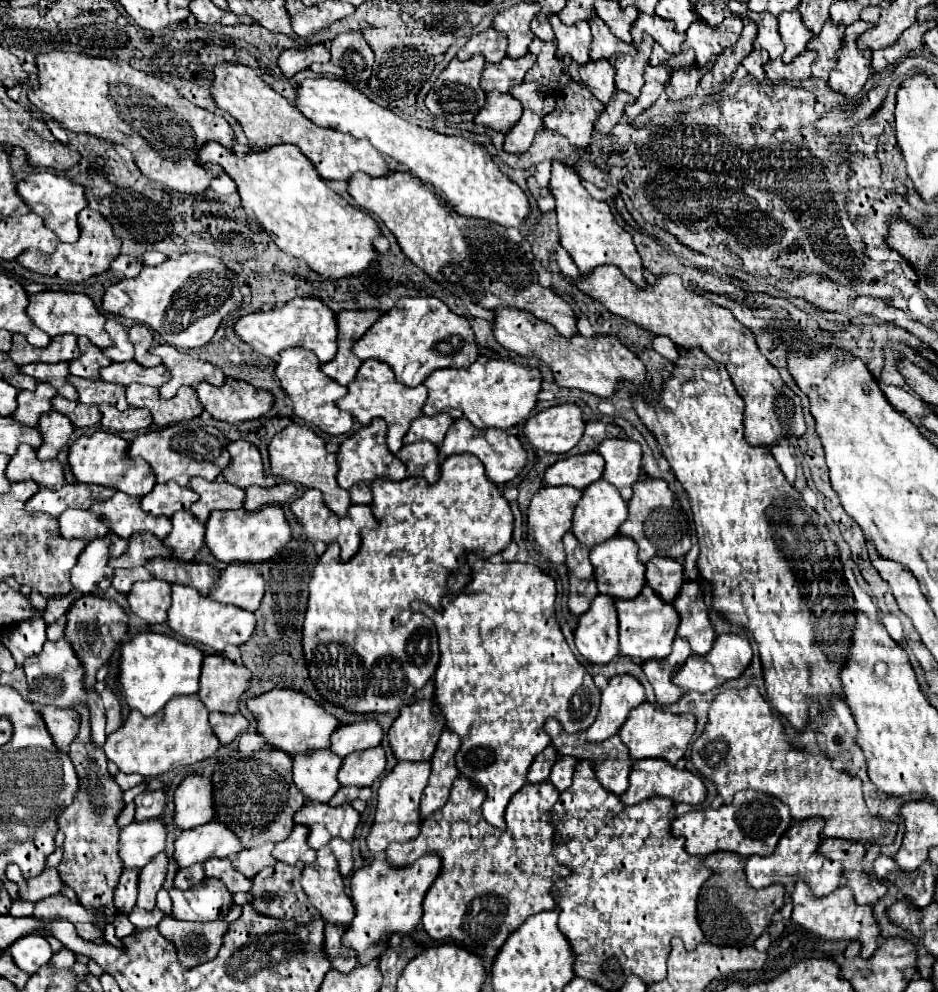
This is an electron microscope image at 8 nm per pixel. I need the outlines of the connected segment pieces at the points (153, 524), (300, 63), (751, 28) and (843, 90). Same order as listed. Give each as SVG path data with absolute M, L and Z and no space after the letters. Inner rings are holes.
M115 492L107 502L95 502L89 508L109 530L121 538L129 538L135 532L151 532L157 538L165 538L171 532L169 518L155 518L139 510L139 498L131 498L123 492Z
M323 44L305 48L305 50L283 50L279 56L279 68L285 78L295 76L301 70L307 70L313 62L329 62L329 50Z
M741 18L743 20L743 34L739 38L739 44L749 44L755 40L755 24L753 22L747 22L747 18Z
M855 22L847 26L847 46L839 50L837 68L829 74L829 88L849 100L855 100L871 76L871 52L859 50L855 38L867 30L867 22Z

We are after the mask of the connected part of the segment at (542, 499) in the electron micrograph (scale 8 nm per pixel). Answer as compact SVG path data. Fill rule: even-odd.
M543 486L541 490L535 492L535 496L531 498L531 504L527 508L527 530L531 532L533 540L539 546L539 552L555 562L555 564L563 564L565 562L565 550L563 550L563 534L571 528L571 516L573 516L573 508L581 498L581 490L573 488L573 486L559 486L559 488L549 488Z

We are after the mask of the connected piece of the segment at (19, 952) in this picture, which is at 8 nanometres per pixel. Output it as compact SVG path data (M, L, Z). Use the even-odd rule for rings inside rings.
M27 934L27 936L19 938L9 948L9 952L11 952L15 964L27 974L33 974L35 970L39 970L53 956L47 938L41 934Z

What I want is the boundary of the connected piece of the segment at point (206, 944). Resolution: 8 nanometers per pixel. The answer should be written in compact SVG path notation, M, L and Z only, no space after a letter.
M165 916L157 928L165 938L175 942L179 958L185 966L197 966L215 958L221 946L223 930L227 930L227 922L181 922Z

